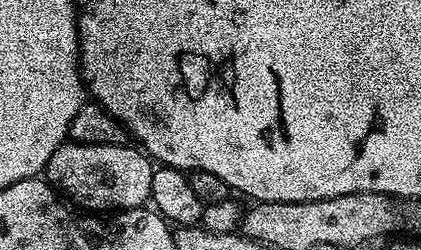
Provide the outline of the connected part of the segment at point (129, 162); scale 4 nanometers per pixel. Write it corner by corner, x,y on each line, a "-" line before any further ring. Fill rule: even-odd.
65,141
50,156
44,178
61,195
92,212
143,207
150,199
154,164
139,147
126,144

